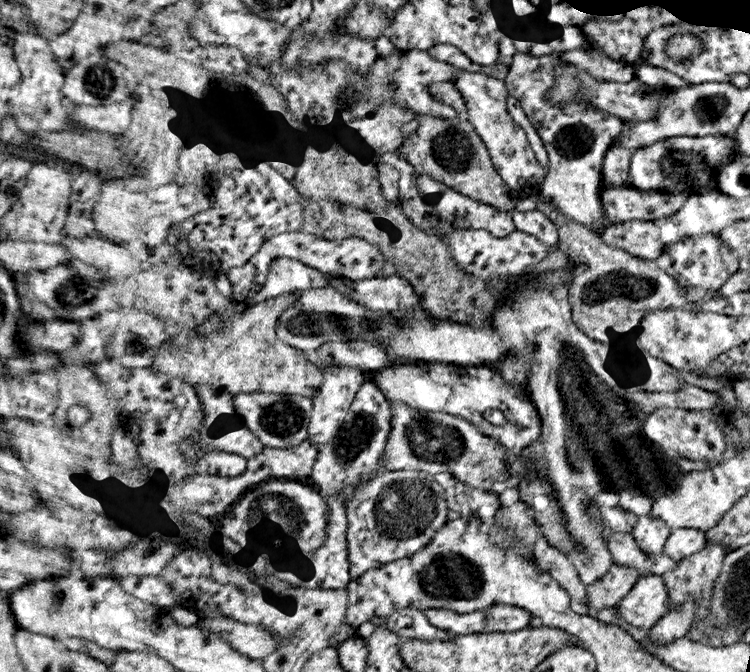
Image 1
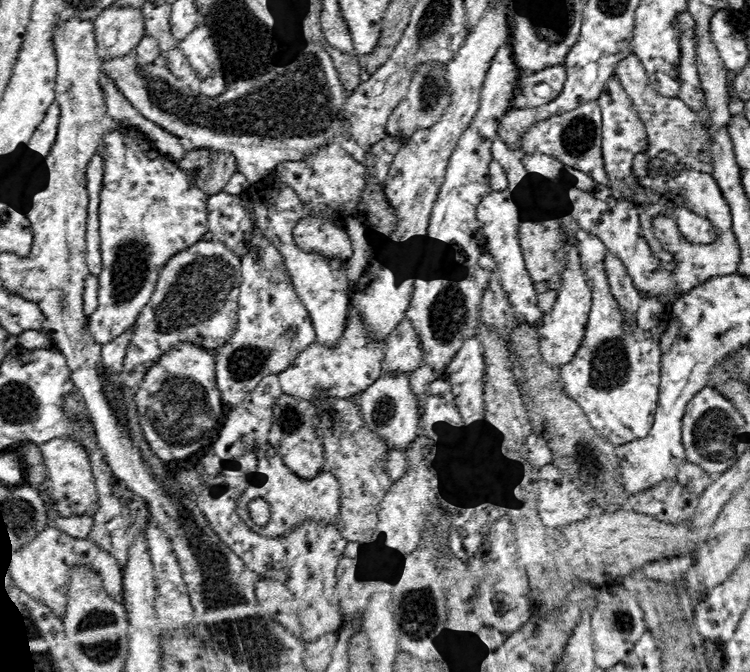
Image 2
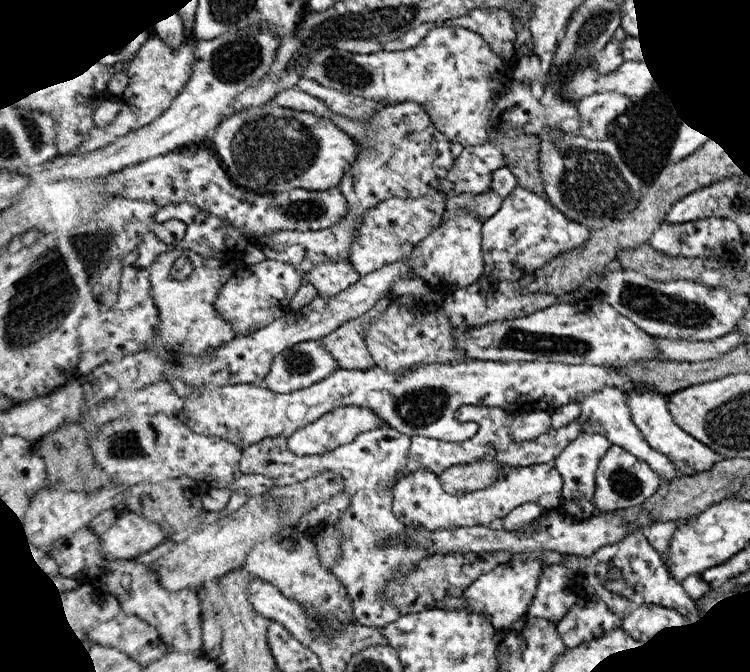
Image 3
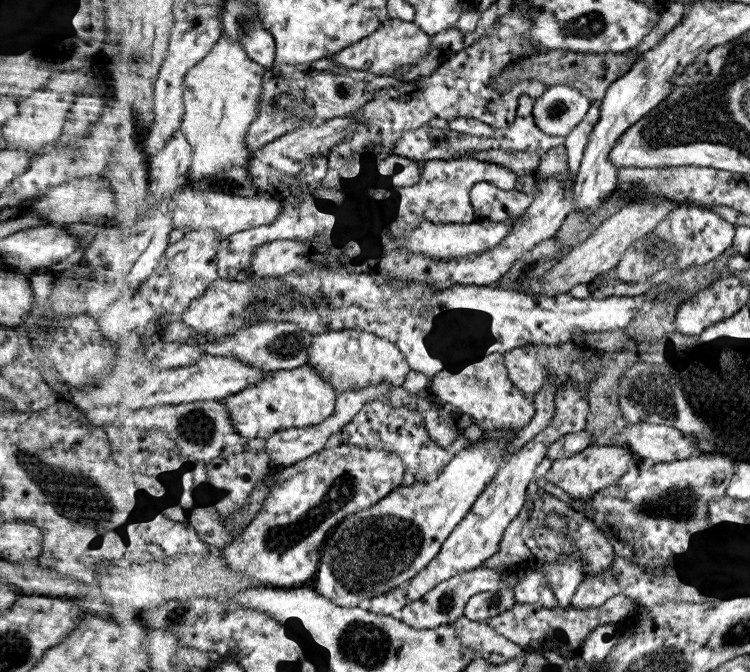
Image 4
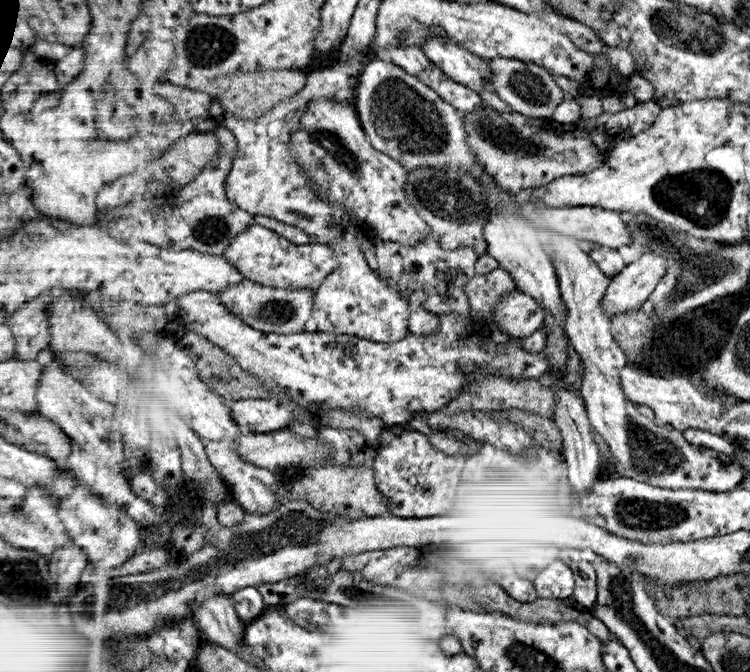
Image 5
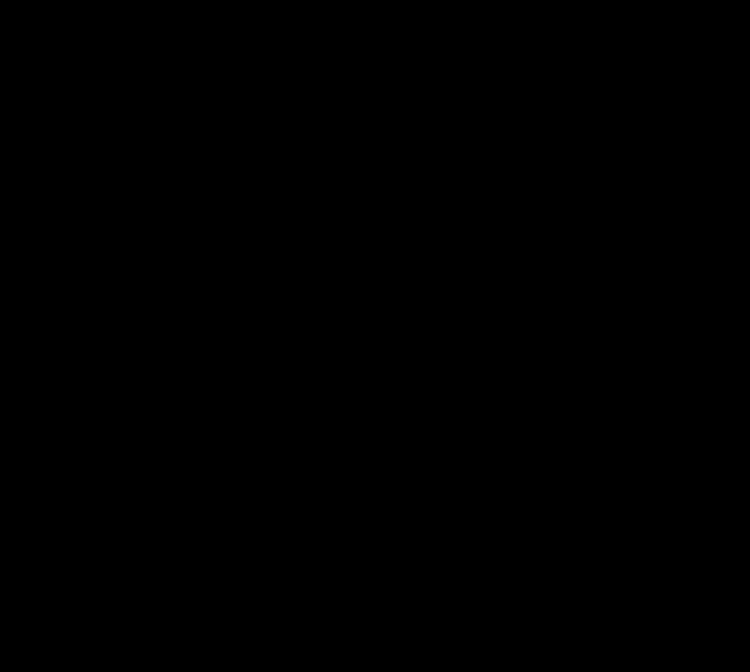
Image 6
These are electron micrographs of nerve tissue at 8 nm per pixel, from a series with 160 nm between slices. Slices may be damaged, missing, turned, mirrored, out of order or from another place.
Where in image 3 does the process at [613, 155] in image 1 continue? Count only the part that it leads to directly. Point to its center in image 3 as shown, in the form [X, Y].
[649, 408]

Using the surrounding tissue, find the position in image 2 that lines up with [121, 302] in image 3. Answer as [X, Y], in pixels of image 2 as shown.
[281, 575]

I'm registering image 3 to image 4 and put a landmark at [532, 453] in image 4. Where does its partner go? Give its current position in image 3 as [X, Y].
[474, 166]

